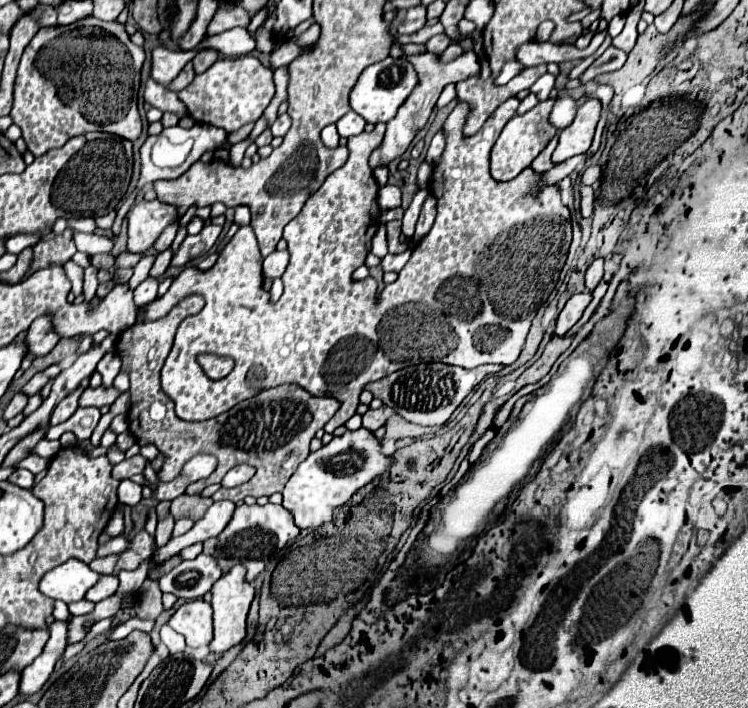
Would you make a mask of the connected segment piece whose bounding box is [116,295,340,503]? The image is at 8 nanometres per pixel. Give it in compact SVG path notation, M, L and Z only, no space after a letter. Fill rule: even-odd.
M188 295L166 317L158 321L144 321L140 325L134 325L118 337L116 351L122 357L124 369L130 373L130 395L132 395L132 407L128 411L130 431L134 433L138 445L152 443L164 455L164 465L158 471L158 481L166 483L174 479L180 473L182 465L192 455L208 453L218 459L218 467L208 479L188 485L186 489L188 495L198 495L204 487L212 483L220 483L220 479L234 465L248 463L256 467L254 479L230 491L218 491L214 495L214 501L228 499L240 503L248 495L256 499L270 497L272 493L282 491L282 487L296 471L296 467L308 457L310 441L314 439L316 431L322 429L332 419L340 403L330 397L312 397L306 391L302 391L302 387L282 385L258 393L254 399L248 399L232 407L228 413L222 413L212 421L202 421L202 423L180 421L174 413L172 399L160 387L160 369L172 349L176 327L182 323L182 319L202 311L202 307L204 307L202 295ZM222 445L232 445L232 447L222 447Z

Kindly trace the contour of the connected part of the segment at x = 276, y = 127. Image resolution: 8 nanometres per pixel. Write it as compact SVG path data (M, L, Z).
M286 113L284 115L278 115L278 119L270 127L270 131L272 131L274 137L284 137L288 129L290 129L290 117Z

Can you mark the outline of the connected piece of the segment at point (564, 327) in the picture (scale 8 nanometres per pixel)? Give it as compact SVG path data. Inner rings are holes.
M588 291L578 293L578 295L572 295L572 297L568 299L566 307L562 309L562 313L560 313L558 321L556 321L556 335L558 335L558 337L564 337L564 335L568 333L568 329L582 317L582 313L584 313L584 309L588 307L590 299L592 299L592 295L590 295Z

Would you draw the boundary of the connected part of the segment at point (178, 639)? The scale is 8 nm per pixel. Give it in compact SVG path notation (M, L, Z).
M164 625L160 629L160 637L162 637L162 643L170 649L170 653L180 653L186 649L186 643L182 639L182 635L178 635L170 625Z

